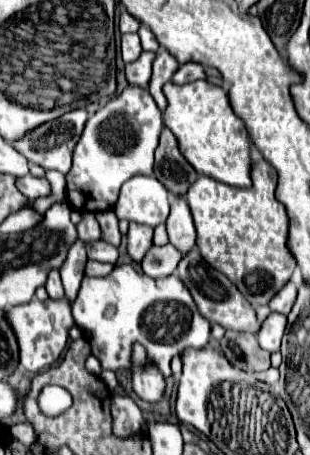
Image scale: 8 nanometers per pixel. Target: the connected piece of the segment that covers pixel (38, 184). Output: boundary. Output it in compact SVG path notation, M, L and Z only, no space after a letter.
M32 175L16 177L16 187L30 201L34 201L34 199L50 193L50 185L48 185L48 181L44 177L40 177L40 179L38 177L32 177Z

